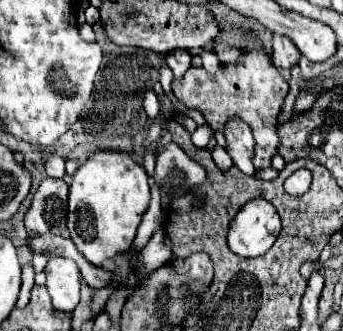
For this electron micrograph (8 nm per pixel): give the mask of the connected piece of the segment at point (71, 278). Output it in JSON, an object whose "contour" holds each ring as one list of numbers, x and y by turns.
{"contour":[[52,258,46,266,46,288,52,306,60,312,72,312,80,302,80,270,70,258]]}

